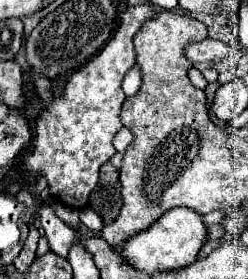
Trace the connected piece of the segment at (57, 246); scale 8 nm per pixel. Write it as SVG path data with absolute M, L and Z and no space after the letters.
M51 199L43 201L43 205L39 209L39 217L41 217L41 227L45 231L45 237L49 241L51 251L57 253L57 255L61 255L61 257L67 257L69 241L75 241L77 233L55 215Z

